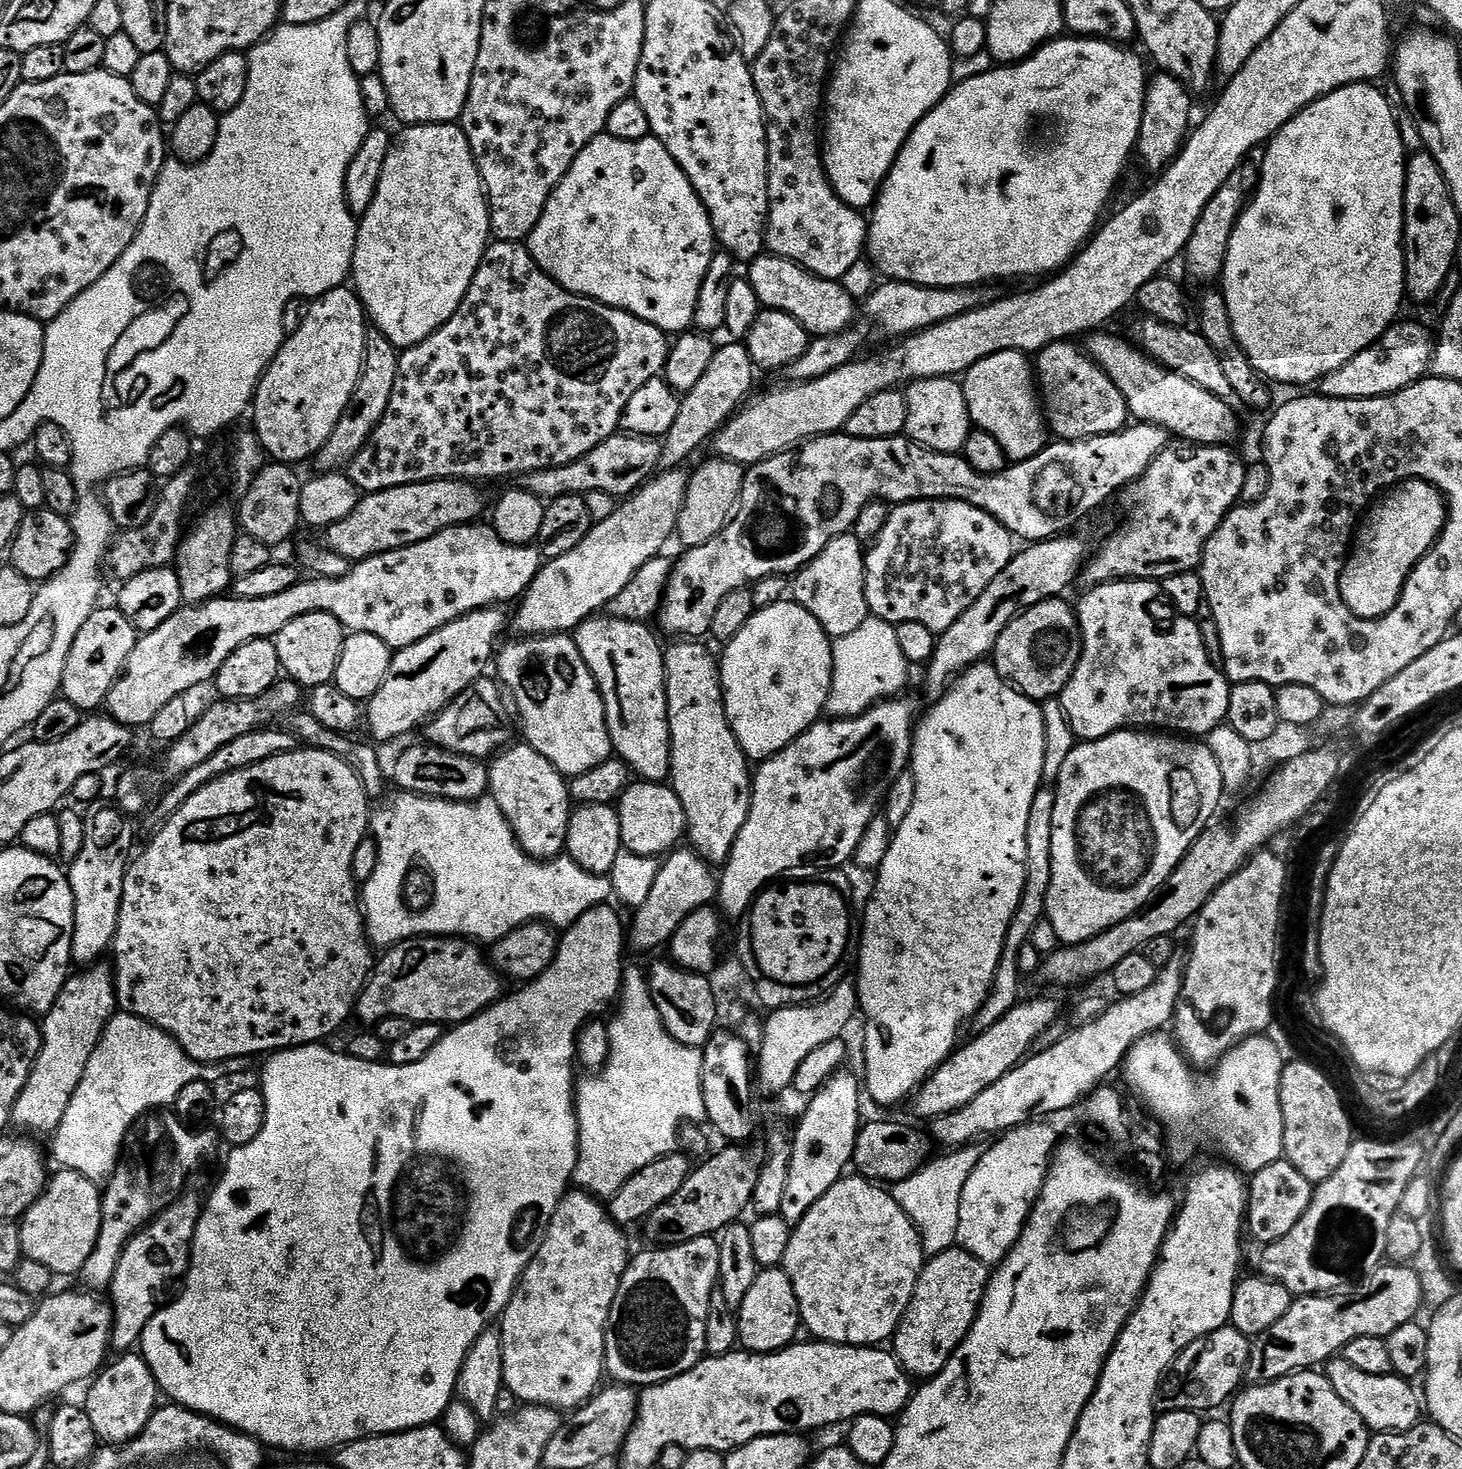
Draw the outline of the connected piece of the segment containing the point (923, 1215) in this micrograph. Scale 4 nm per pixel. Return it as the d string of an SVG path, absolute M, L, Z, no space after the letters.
M979 1143L965 1144L962 1148L940 1154L944 1156L938 1157L937 1160L929 1159L917 1172L891 1185L890 1191L894 1202L898 1202L898 1206L902 1206L910 1222L914 1222L922 1246L929 1257L942 1254L956 1244L962 1186L966 1186L966 1178L970 1178L974 1166L978 1166L983 1153L984 1148Z

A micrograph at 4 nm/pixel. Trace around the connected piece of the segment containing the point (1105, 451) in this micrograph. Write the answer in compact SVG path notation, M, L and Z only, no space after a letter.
M1143 422L1133 423L1131 426L1123 428L1121 432L1114 434L1106 434L1105 436L1095 436L1089 440L1060 440L1059 442L1049 443L1038 454L1034 454L1034 458L1026 458L1009 463L998 474L984 475L974 470L970 466L970 462L964 460L963 455L953 454L950 452L931 452L928 448L921 448L919 444L913 444L911 440L903 435L891 436L890 438L882 438L881 440L867 440L866 438L854 438L847 434L829 434L826 436L818 436L815 440L806 440L799 445L798 450L789 450L787 452L779 452L777 456L771 456L768 460L759 460L756 464L751 465L744 473L744 481L742 482L742 490L740 491L740 499L736 501L736 511L732 513L723 530L714 538L710 538L710 542L706 542L697 548L687 549L683 554L684 557L673 563L672 573L668 579L668 585L664 591L664 601L660 604L658 611L658 621L666 631L672 635L672 638L704 638L712 631L712 623L714 622L714 610L718 610L722 598L726 598L726 594L734 594L734 590L739 588L748 588L756 583L756 581L766 578L767 576L783 576L791 577L793 574L806 567L812 559L818 554L822 554L822 550L834 538L841 536L843 532L852 532L856 519L867 504L872 501L883 501L889 506L898 504L908 504L912 500L957 500L958 502L966 502L970 506L974 506L978 510L982 510L986 514L990 514L998 522L1002 522L1002 526L1006 526L1006 530L1011 532L1013 537L1024 539L1024 542L1039 542L1041 540L1051 540L1061 534L1067 533L1083 516L1091 514L1095 508L1100 508L1108 499L1115 497L1117 493L1133 484L1140 475L1142 475L1148 467L1169 447L1170 434L1166 429L1160 428L1157 424L1145 424Z

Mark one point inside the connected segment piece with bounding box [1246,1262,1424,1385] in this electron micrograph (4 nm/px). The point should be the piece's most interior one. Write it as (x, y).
(1316, 1328)

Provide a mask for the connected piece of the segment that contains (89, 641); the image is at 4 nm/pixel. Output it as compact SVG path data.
M115 606L97 607L95 612L86 618L86 626L78 630L78 638L74 638L74 646L70 646L70 654L66 658L63 699L80 708L81 713L88 714L105 703L108 691L116 685L125 671L130 654L138 639L136 629L126 622L126 618Z

